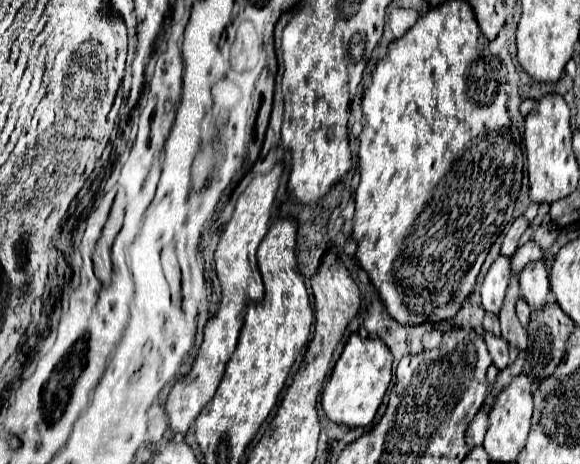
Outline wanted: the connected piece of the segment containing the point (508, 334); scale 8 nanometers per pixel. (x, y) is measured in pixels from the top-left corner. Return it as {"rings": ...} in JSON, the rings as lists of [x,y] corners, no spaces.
{"rings":[[[513,277],[511,283],[509,283],[509,289],[507,289],[507,297],[505,297],[505,305],[499,313],[499,321],[501,321],[501,337],[517,347],[519,351],[525,351],[527,347],[527,331],[521,327],[521,323],[517,321],[517,315],[515,315],[515,301],[519,299],[519,279]]]}

